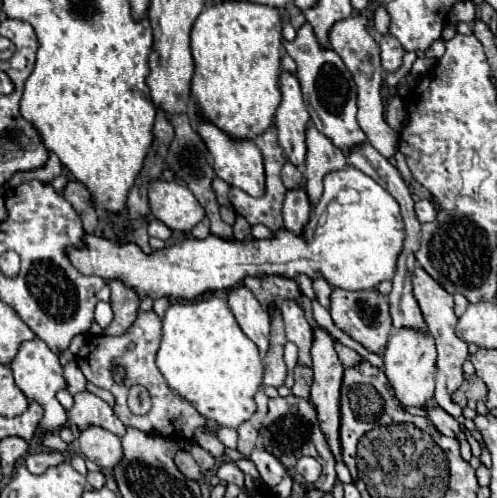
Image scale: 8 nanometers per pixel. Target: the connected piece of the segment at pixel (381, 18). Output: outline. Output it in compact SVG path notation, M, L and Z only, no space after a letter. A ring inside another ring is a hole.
M379 5L377 11L375 11L375 29L385 35L389 31L389 23L391 23L391 17L387 17L387 9L385 5Z

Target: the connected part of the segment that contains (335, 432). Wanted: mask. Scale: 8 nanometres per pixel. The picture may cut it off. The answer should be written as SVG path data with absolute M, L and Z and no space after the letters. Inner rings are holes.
M315 329L315 341L311 347L311 357L313 357L313 387L311 387L311 403L315 405L315 411L319 413L319 427L323 429L323 435L327 437L327 445L331 445L331 453L337 461L341 459L341 445L339 445L339 421L341 421L341 383L343 383L343 367L341 361L333 349L333 337L323 331Z

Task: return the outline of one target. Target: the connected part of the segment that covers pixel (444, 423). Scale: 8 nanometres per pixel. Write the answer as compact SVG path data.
M427 405L427 411L429 411L431 423L433 423L443 435L447 435L447 437L457 437L457 433L461 433L459 423L457 423L449 413L445 413L441 407Z

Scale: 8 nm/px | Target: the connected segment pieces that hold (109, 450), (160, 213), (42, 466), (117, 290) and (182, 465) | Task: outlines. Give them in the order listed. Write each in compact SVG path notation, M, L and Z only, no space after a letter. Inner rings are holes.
M89 427L79 437L81 453L103 469L115 469L123 459L121 439L103 427Z
M153 181L149 185L149 205L155 219L179 233L189 233L205 217L205 209L191 189L177 181Z
M47 451L47 453L37 453L37 455L29 455L27 457L27 469L35 475L41 475L45 473L49 467L55 467L55 465L61 465L65 461L63 453L59 451Z
M111 281L111 307L113 307L113 323L105 329L105 335L120 336L135 323L139 311L139 297L133 289L127 289L121 281Z
M175 451L175 465L177 469L187 477L187 479L199 479L199 465L195 463L195 459L191 457L189 451Z

